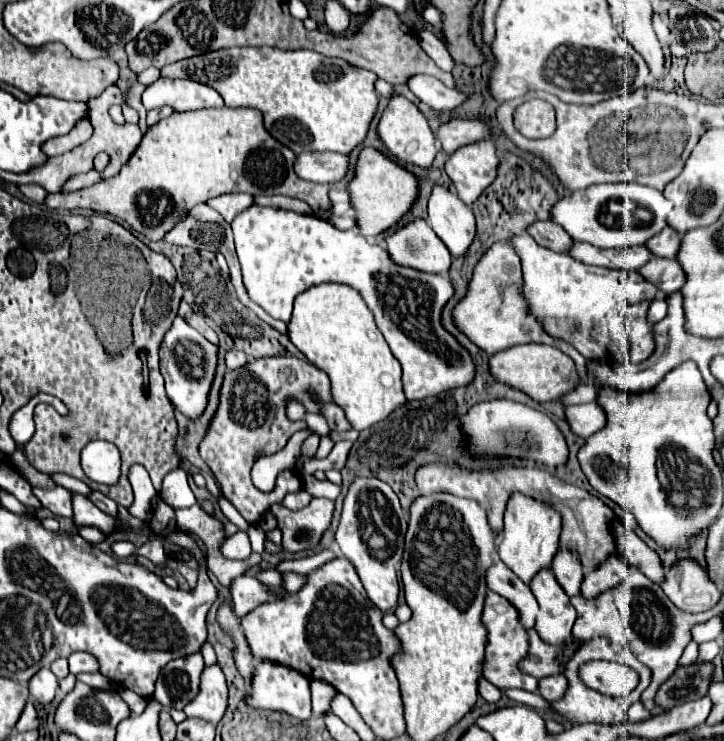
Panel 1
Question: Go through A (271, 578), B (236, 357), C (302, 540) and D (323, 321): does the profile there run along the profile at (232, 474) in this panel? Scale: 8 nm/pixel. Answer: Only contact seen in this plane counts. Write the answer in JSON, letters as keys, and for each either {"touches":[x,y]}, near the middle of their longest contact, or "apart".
{"A":"apart","B":{"touches":[240,366]},"C":{"touches":[274,503]},"D":{"touches":[325,374]}}

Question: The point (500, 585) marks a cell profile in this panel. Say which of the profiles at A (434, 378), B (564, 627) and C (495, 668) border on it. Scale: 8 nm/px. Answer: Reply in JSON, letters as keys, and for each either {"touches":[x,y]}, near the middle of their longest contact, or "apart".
{"A":"apart","B":{"touches":[537,603]},"C":{"touches":[513,606]}}

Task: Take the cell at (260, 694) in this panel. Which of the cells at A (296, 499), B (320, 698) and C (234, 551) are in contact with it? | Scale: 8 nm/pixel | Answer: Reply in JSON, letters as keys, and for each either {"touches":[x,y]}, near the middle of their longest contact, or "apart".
{"A":"apart","B":{"touches":[310,698]},"C":"apart"}

